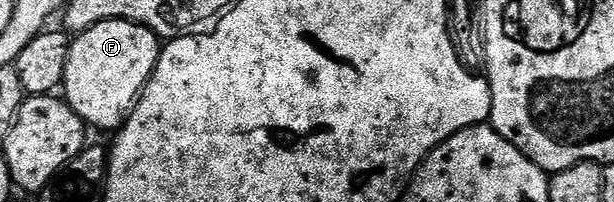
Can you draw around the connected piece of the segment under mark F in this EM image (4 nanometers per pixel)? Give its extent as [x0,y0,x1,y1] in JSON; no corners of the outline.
[62,19,161,132]

